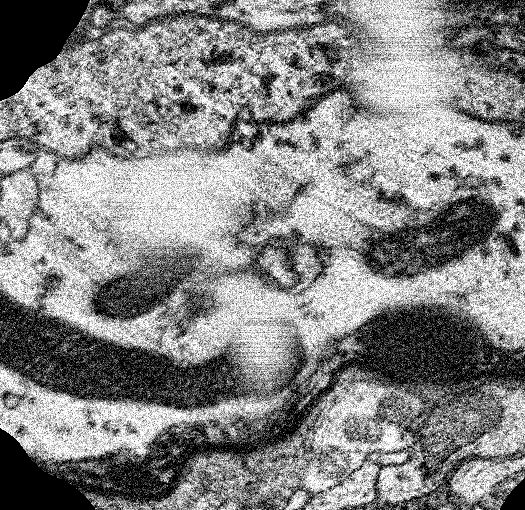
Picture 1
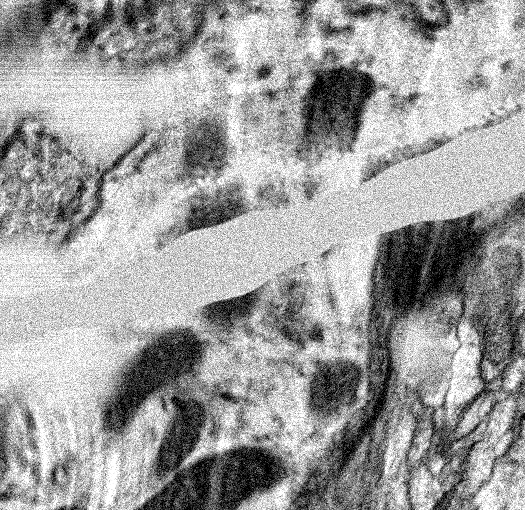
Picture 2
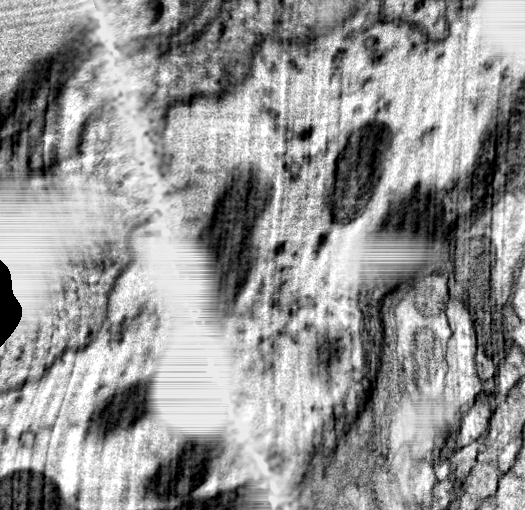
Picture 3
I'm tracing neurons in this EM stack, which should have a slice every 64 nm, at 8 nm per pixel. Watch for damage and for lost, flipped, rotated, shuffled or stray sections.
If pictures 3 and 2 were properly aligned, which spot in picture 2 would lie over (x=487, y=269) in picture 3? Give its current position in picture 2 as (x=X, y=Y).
(x=508, y=283)

